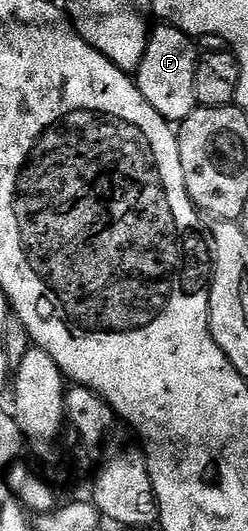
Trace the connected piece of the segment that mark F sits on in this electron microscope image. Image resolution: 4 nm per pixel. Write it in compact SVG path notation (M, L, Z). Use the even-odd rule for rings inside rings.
M168 22L158 23L150 31L147 50L143 54L143 62L137 67L135 79L137 89L141 91L143 98L147 98L151 106L155 106L155 110L164 120L186 120L199 107L195 94L198 55L198 49L188 32L182 32Z

